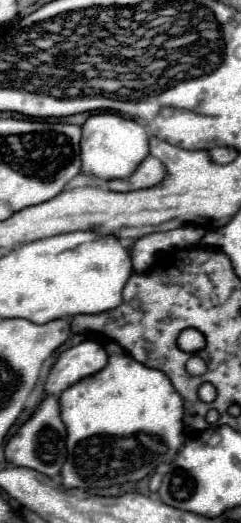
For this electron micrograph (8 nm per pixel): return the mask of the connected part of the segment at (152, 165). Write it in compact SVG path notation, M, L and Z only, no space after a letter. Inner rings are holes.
M147 155L141 165L135 169L133 175L125 179L111 179L107 181L107 187L111 191L135 191L135 189L145 189L157 185L165 177L165 167L159 159Z

